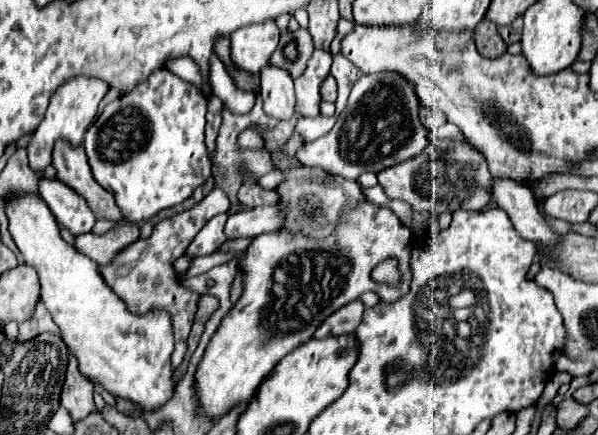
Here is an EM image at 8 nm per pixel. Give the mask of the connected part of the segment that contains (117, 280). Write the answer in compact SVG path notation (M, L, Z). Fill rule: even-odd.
M213 189L201 203L197 203L191 211L183 211L177 213L165 221L161 221L153 235L149 239L137 239L135 243L127 245L125 249L121 249L117 253L117 257L113 257L113 261L109 261L107 265L101 267L101 275L105 279L105 283L117 293L117 297L121 297L129 311L135 313L147 313L155 307L167 309L171 313L173 319L173 331L175 331L175 353L173 353L173 367L177 369L187 353L187 337L193 325L193 317L197 313L197 303L201 299L199 293L179 285L177 273L173 269L175 259L183 257L191 239L201 231L201 227L213 219L219 213L227 213L231 207L227 195L223 189Z

